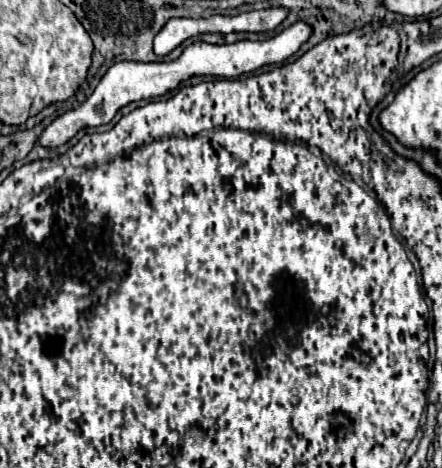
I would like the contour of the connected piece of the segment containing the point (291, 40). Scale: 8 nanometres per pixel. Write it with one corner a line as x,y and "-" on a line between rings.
294,22
290,28
282,30
280,34
266,38
266,40
236,40
232,44
208,44
208,42
192,42
190,46
184,48
180,58
172,62
118,62
108,68
108,72
102,76
100,84
96,90
88,96
88,100
74,110
68,110
54,118
44,132
38,138
40,146
46,148
56,148
66,144
78,130
88,128
88,126
100,126
108,124
114,114
138,100
148,100
148,98
158,98
164,96
166,92
178,88
180,82
188,80
190,76
224,76
224,78
234,78
246,72
254,72
266,64
276,64
300,50
300,46
312,36
312,26
306,22

